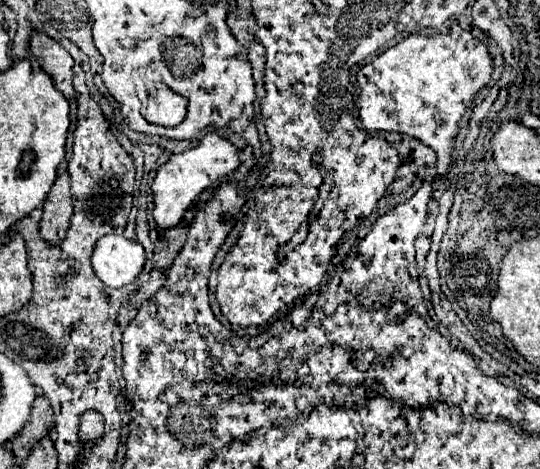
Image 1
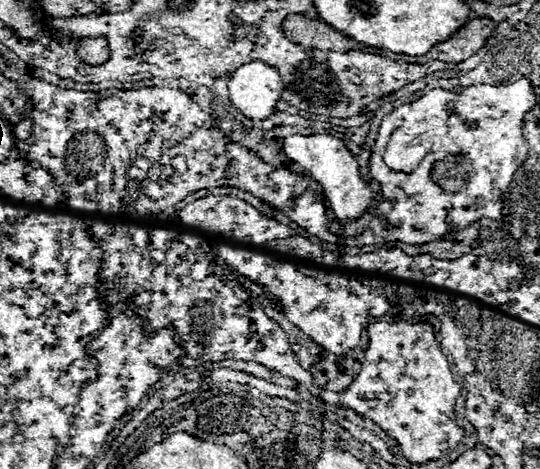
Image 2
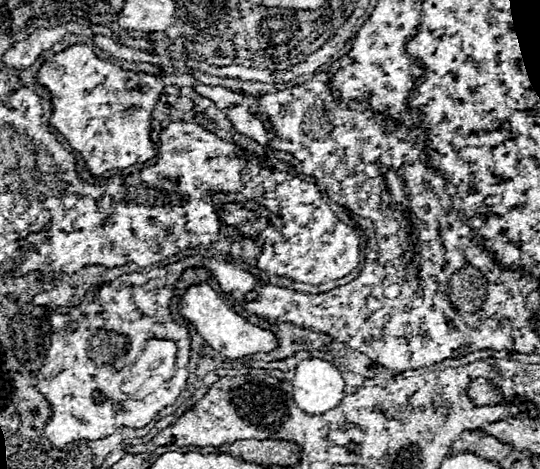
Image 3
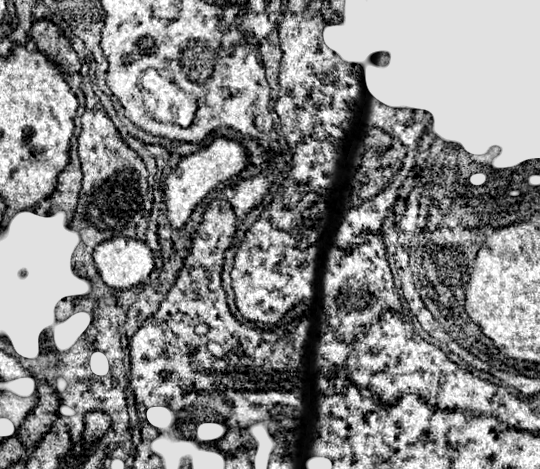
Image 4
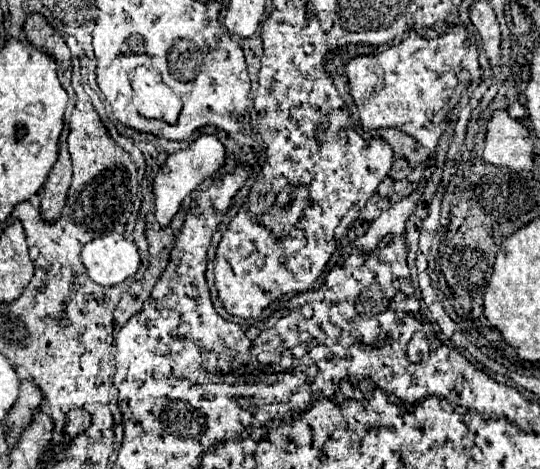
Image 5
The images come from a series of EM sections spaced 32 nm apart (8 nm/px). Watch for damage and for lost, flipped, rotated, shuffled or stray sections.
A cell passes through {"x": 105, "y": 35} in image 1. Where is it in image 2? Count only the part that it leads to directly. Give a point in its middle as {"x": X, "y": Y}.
{"x": 477, "y": 140}

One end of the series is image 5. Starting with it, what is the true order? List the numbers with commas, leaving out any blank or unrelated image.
5, 4, 3, 2, 1

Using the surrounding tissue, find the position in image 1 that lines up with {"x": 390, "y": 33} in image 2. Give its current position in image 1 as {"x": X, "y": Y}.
{"x": 49, "y": 131}

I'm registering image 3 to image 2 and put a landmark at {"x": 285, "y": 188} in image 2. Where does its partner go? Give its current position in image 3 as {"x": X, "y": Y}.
{"x": 266, "y": 300}

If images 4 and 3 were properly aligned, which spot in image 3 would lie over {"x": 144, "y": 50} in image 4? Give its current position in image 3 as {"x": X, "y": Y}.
{"x": 105, "y": 397}

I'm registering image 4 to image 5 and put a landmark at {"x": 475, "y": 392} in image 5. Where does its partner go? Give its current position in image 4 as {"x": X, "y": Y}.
{"x": 458, "y": 389}

